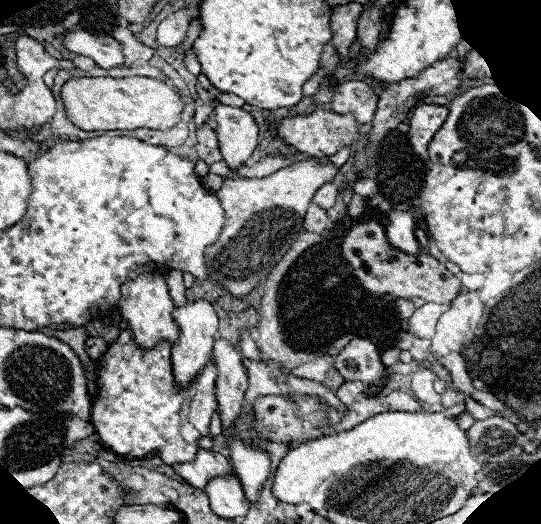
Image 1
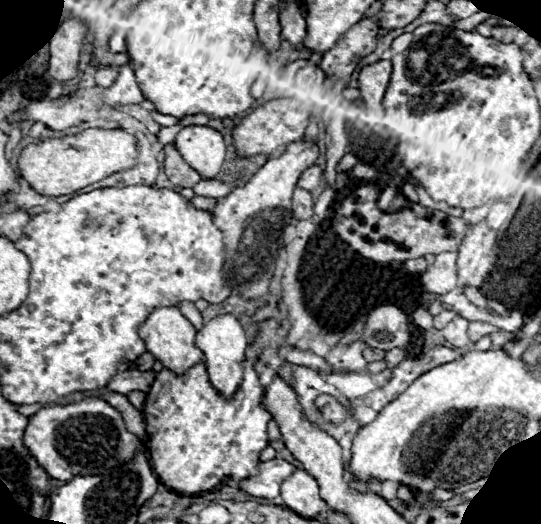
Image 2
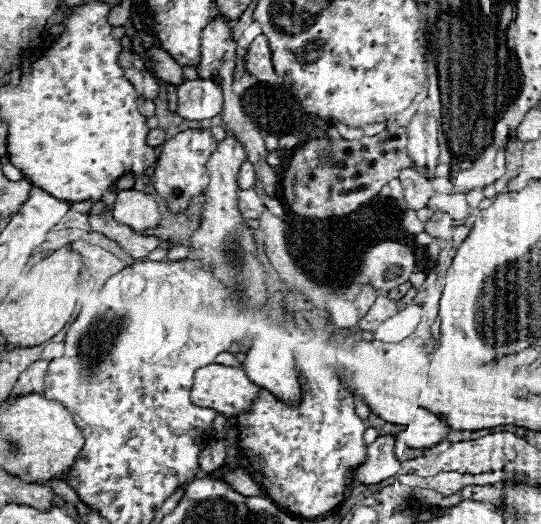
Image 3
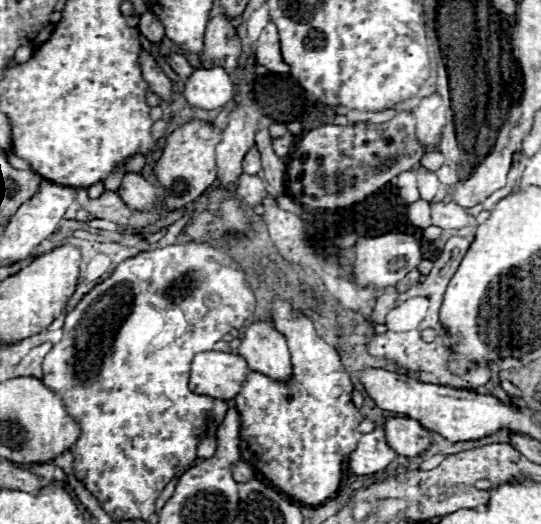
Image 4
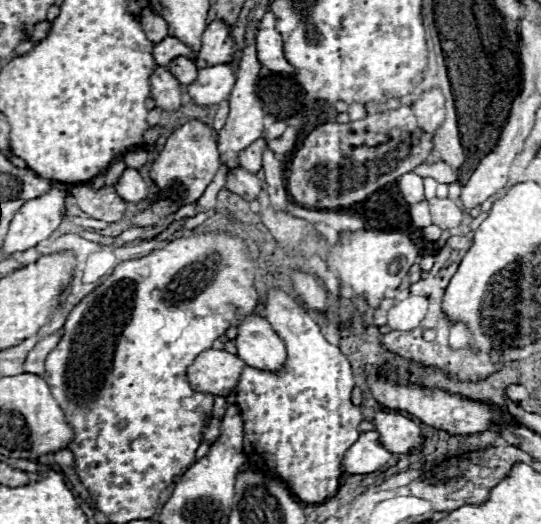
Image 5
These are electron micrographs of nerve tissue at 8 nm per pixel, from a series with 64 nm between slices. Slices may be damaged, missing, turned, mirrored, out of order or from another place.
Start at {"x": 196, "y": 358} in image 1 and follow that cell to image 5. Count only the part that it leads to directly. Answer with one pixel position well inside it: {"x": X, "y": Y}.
{"x": 257, "y": 344}

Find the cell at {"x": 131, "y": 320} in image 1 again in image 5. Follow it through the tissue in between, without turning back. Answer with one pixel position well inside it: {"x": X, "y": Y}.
{"x": 215, "y": 372}

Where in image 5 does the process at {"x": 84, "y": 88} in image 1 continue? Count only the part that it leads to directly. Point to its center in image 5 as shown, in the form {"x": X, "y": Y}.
{"x": 21, "y": 305}

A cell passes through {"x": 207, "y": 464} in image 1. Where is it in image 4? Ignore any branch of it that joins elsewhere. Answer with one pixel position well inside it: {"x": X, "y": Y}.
{"x": 374, "y": 455}

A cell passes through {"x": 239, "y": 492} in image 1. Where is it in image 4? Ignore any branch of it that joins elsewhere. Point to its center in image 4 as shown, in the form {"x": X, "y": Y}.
{"x": 407, "y": 437}

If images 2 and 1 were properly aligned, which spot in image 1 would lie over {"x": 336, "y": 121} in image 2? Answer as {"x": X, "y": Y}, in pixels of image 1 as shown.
{"x": 370, "y": 148}

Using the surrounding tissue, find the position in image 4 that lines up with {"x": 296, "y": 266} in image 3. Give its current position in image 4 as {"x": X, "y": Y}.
{"x": 302, "y": 256}

